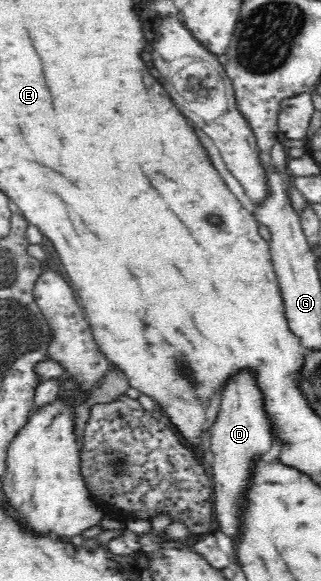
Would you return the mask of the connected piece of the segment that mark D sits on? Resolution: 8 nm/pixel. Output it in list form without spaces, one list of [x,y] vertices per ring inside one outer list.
[[[252,369],[236,371],[224,383],[222,409],[208,431],[208,443],[210,443],[208,451],[212,455],[212,471],[209,474],[213,481],[216,520],[222,533],[226,533],[230,537],[232,545],[237,532],[238,497],[248,479],[248,469],[252,463],[250,457],[266,453],[272,447],[272,443],[276,443],[264,401],[266,399],[258,385],[256,373]]]

